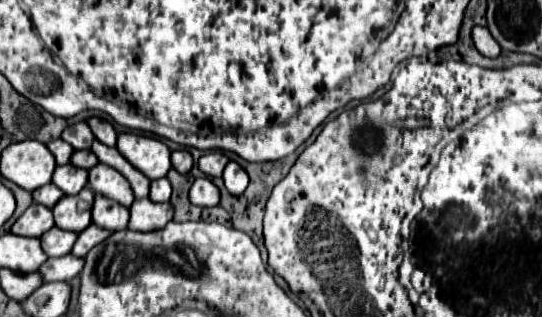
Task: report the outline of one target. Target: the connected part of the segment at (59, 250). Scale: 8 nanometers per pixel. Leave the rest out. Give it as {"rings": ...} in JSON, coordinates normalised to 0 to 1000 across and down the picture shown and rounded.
{"rings":[[[107,713],[92,719],[89,732],[81,732],[74,744],[77,757],[77,782],[89,808],[118,808],[118,801],[129,801],[137,763],[140,763],[144,738],[133,738],[133,732],[122,732],[122,726],[111,726]]]}

